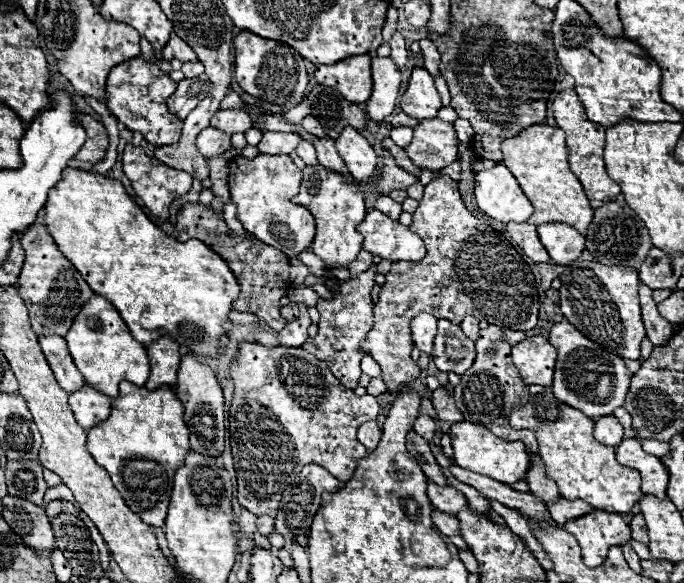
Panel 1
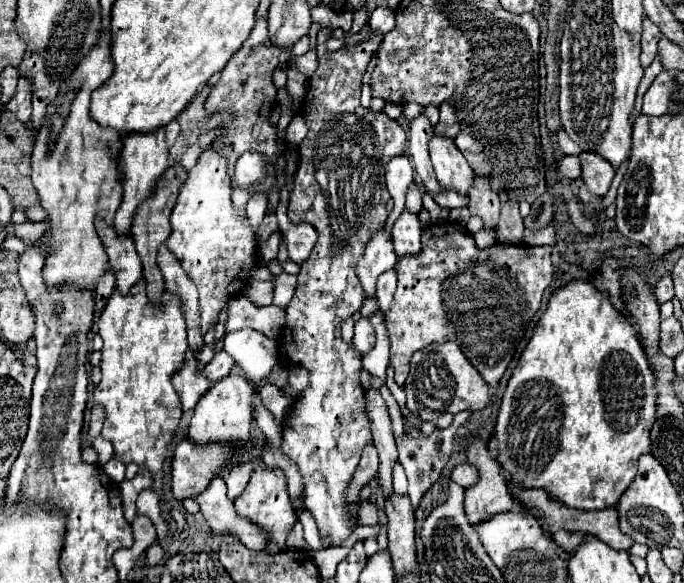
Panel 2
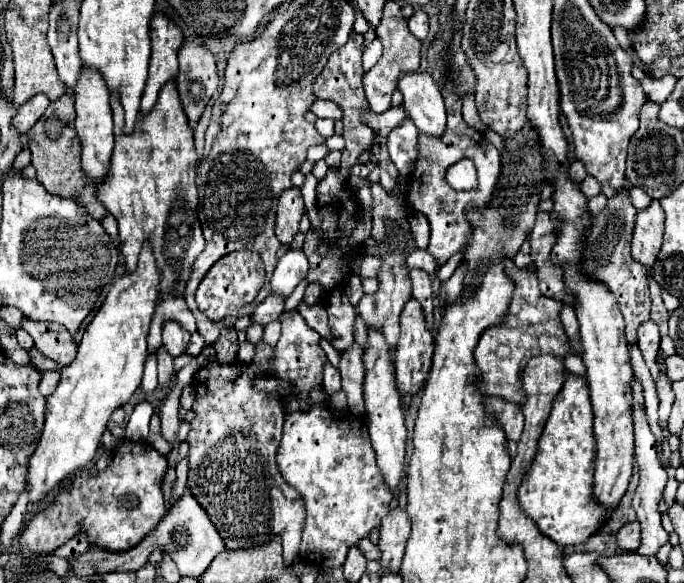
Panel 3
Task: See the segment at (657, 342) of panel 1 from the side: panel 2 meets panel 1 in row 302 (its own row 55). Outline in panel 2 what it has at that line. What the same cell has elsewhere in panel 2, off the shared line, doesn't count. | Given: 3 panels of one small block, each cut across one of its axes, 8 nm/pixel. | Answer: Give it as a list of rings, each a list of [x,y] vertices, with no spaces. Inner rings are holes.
[[[644,18],[644,32],[642,32],[642,66],[648,68],[652,64],[652,60],[656,58],[656,52],[658,52],[658,42],[662,40],[662,32],[660,28],[650,20],[650,18]]]

